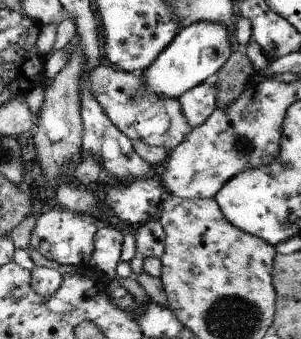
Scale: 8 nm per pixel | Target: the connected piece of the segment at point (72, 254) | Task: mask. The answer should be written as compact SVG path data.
M49 210L36 219L36 226L31 232L30 244L51 262L63 266L87 266L94 250L95 234L100 224L91 214L75 214L69 210Z

